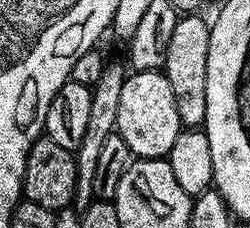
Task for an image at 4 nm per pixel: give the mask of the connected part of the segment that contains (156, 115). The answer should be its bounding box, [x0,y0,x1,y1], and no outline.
[116,71,182,158]

